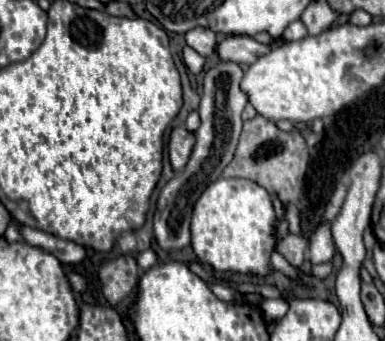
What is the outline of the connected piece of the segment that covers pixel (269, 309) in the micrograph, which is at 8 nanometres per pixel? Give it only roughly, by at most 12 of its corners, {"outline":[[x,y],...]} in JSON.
{"outline":[[266,299],[262,311],[266,321],[280,321],[288,301]]}

